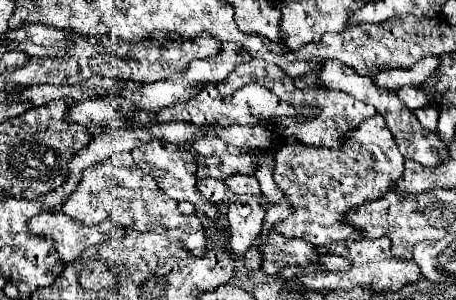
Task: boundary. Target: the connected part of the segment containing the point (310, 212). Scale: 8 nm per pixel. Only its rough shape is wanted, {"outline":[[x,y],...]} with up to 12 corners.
{"outline":[[380,114],[332,148],[284,138],[276,222],[314,246],[358,240],[342,214],[382,198],[404,156]]}

